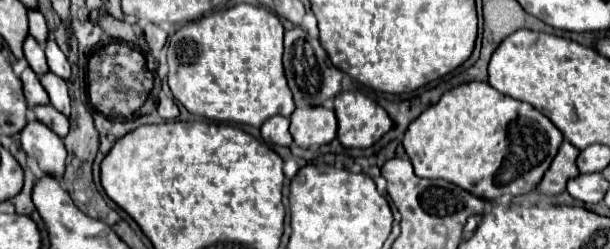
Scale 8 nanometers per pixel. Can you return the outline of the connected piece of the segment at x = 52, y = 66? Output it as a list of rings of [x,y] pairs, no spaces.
[[[52,34],[48,36],[48,40],[44,44],[44,52],[46,52],[46,58],[48,58],[49,70],[56,72],[60,78],[68,80],[72,74],[71,66],[68,64],[68,60],[66,60],[64,52],[58,48],[58,44],[56,44]]]

